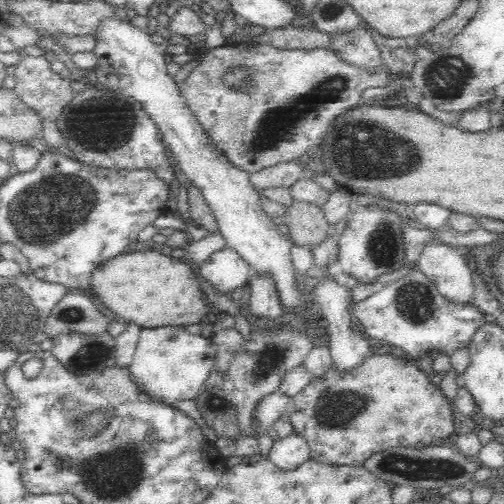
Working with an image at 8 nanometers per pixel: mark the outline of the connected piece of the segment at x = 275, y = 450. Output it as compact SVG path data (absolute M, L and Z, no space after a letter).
M292 431L288 436L274 440L267 456L281 469L292 470L310 459L308 441Z

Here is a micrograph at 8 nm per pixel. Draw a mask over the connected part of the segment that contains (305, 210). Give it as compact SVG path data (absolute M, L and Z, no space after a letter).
M294 199L282 219L292 231L293 244L314 246L327 235L329 222L325 212L320 205L310 201Z

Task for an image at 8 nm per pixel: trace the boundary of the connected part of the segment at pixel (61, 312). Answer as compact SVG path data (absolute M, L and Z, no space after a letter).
M69 290L47 316L46 332L50 338L62 332L100 332L107 330L106 318L100 314L96 300L90 300L86 294L76 294Z

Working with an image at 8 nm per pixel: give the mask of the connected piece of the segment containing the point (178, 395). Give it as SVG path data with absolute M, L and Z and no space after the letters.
M182 327L144 328L138 337L129 367L136 383L168 405L193 399L197 395L214 366L215 354L214 343L208 342L207 338L188 334Z

